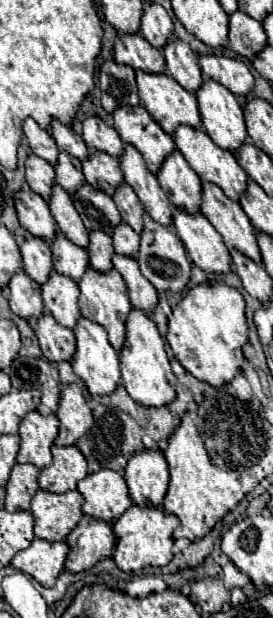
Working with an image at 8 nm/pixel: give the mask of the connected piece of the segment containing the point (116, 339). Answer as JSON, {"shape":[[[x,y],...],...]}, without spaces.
{"shape":[[[92,266],[86,268],[82,280],[78,282],[78,288],[80,288],[80,300],[78,300],[78,306],[80,306],[80,312],[84,318],[92,320],[92,322],[98,322],[100,326],[106,328],[108,332],[108,340],[110,344],[120,350],[122,344],[124,344],[124,324],[126,324],[126,316],[132,308],[130,300],[128,300],[128,292],[126,292],[126,284],[120,276],[120,272],[116,268],[108,270],[108,272],[98,272],[94,270]]]}

